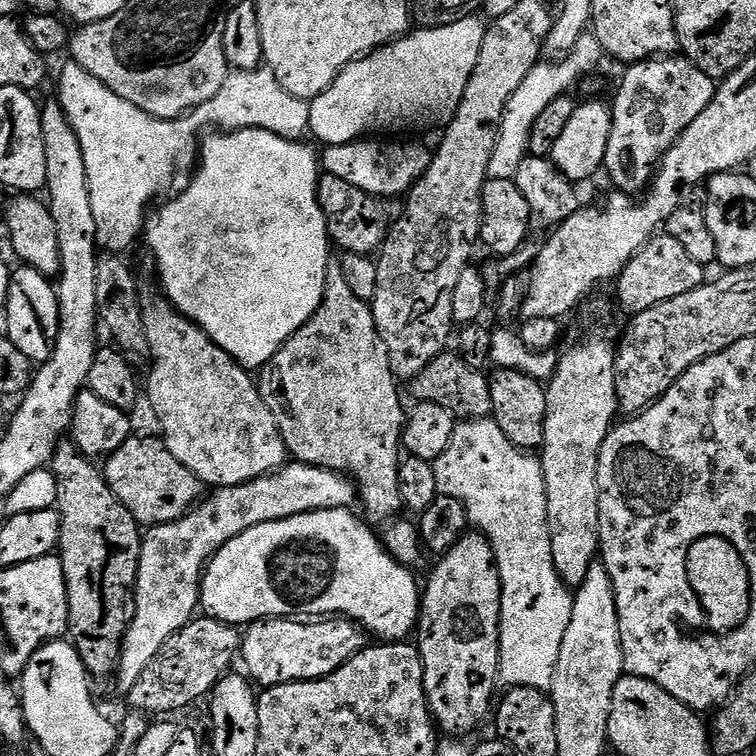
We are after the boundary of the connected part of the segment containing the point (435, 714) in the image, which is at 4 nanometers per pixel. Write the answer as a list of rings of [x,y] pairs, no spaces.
[[[469,530],[454,545],[452,549],[439,557],[435,561],[436,569],[428,576],[428,585],[425,583],[422,588],[420,598],[420,623],[418,625],[418,647],[420,649],[420,657],[424,663],[424,689],[426,690],[426,698],[428,699],[428,708],[432,712],[432,719],[438,725],[441,733],[447,734],[449,737],[456,738],[467,728],[472,728],[484,715],[491,713],[494,708],[494,697],[497,695],[498,677],[500,674],[500,603],[502,602],[502,586],[500,585],[500,575],[498,574],[498,566],[494,558],[494,550],[492,543],[488,541],[478,530]]]

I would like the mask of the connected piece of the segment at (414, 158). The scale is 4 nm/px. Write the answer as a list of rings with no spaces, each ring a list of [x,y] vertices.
[[[365,138],[349,144],[327,145],[322,152],[323,171],[334,174],[334,178],[342,178],[342,182],[350,182],[350,186],[358,186],[358,190],[366,190],[366,194],[377,198],[403,197],[419,182],[422,174],[426,174],[432,161],[433,149],[416,140],[388,139],[392,138]]]

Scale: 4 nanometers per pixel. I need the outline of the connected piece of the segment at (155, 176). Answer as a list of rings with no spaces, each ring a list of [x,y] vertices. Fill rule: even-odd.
[[[68,62],[68,65],[60,72],[58,102],[70,126],[74,126],[74,134],[78,136],[78,146],[82,148],[82,162],[86,162],[90,206],[94,206],[94,222],[98,226],[97,245],[112,254],[124,254],[126,253],[124,251],[131,246],[132,216],[142,215],[143,217],[149,211],[148,203],[155,196],[163,197],[165,195],[163,192],[175,182],[179,172],[191,173],[197,167],[198,141],[205,130],[261,128],[287,140],[300,140],[307,137],[310,132],[309,101],[294,98],[294,94],[287,92],[266,66],[245,72],[229,71],[226,82],[222,82],[222,90],[218,90],[218,94],[214,94],[210,102],[202,102],[202,106],[198,106],[193,112],[188,113],[187,116],[181,116],[178,120],[154,118],[138,110],[138,106],[126,102],[126,98],[118,98],[114,90],[102,86],[98,78],[86,74],[86,70],[82,70],[82,66],[74,62]]]

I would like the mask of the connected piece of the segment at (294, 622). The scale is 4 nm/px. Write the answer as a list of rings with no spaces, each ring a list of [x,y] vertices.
[[[269,618],[243,629],[238,656],[244,659],[243,671],[249,681],[266,689],[334,674],[365,647],[364,639],[360,625],[347,618]]]

